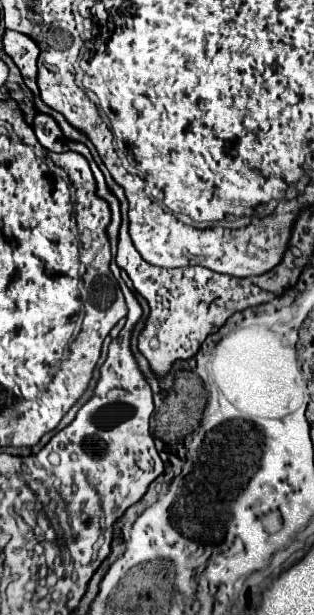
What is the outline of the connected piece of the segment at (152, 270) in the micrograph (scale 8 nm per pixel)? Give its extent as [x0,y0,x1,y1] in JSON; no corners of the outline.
[115,226,293,380]

